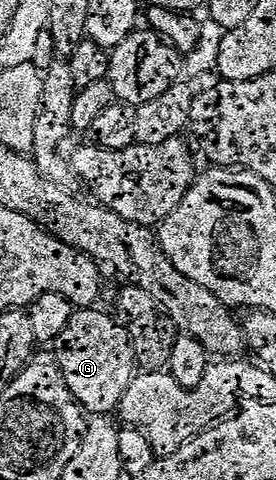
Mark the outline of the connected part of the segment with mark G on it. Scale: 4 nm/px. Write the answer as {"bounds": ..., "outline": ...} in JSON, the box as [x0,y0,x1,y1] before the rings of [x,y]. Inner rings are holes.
{"bounds":[53,310,137,416],"outline":[[[72,310],[69,325],[65,325],[65,329],[57,336],[53,344],[53,350],[55,350],[53,359],[59,364],[59,371],[63,374],[65,385],[69,389],[69,393],[73,393],[75,402],[83,406],[83,410],[88,416],[111,415],[118,412],[121,397],[125,397],[125,389],[129,389],[131,380],[137,374],[135,350],[126,327],[114,314],[106,315],[105,312],[99,310]]]}

